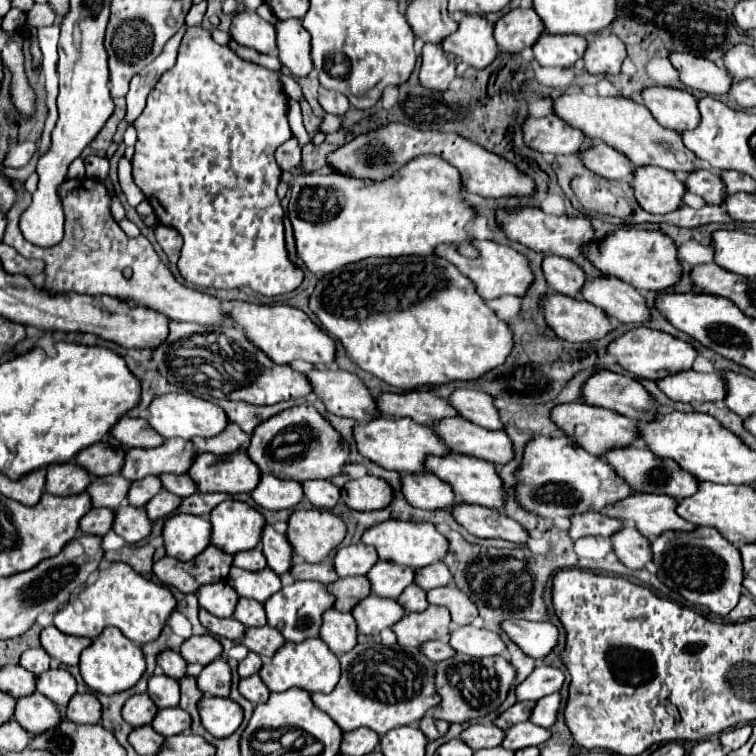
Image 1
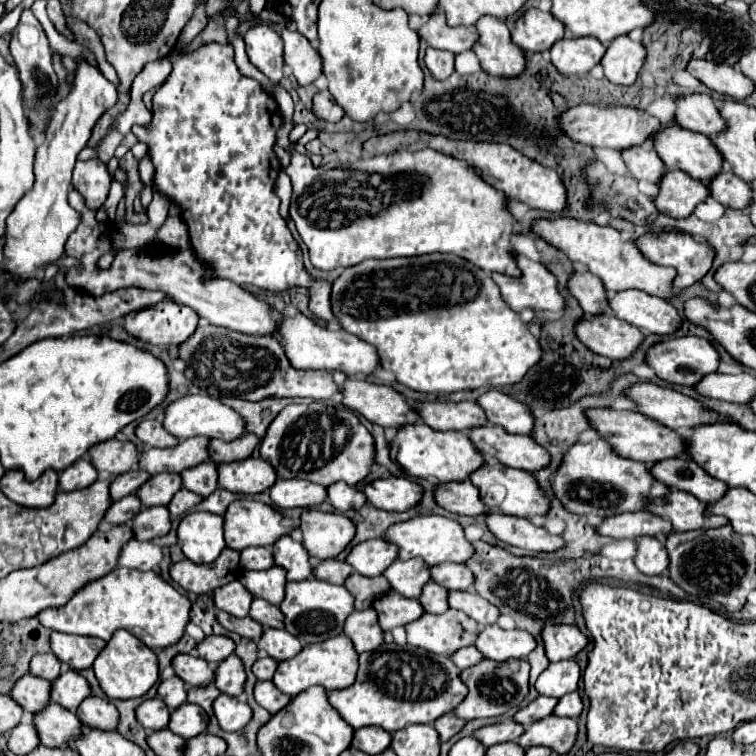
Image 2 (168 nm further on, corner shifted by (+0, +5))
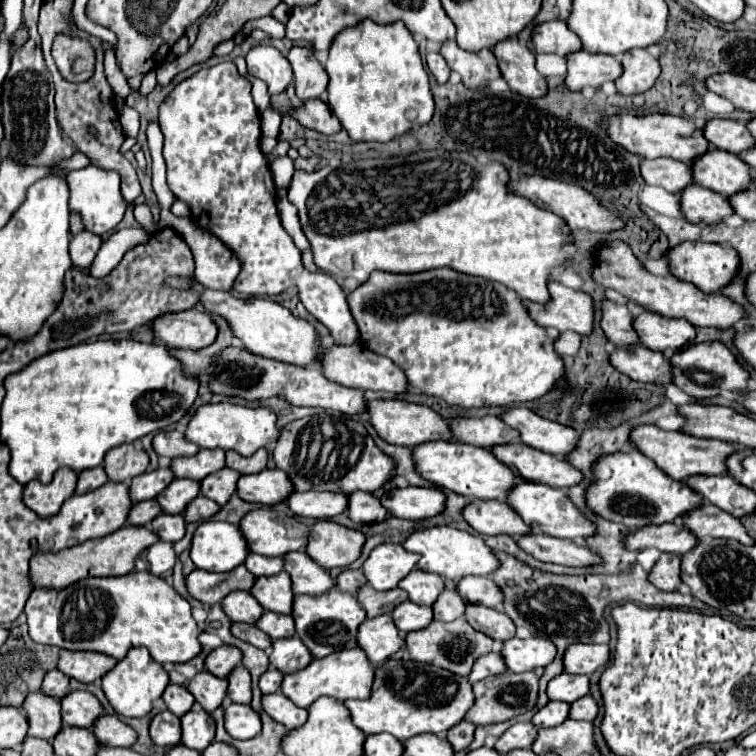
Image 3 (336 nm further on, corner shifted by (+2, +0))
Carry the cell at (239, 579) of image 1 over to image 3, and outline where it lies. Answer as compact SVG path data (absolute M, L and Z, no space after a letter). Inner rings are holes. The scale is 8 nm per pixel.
M280 572L276 576L268 576L268 578L258 578L250 592L266 610L272 610L278 614L292 612L294 594L292 594L292 584L290 584L288 572Z

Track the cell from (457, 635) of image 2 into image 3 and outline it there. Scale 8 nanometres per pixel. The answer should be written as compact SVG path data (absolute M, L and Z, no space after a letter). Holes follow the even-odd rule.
M458 618L454 622L436 622L434 620L428 628L408 632L406 648L416 662L428 662L428 664L444 668L448 672L454 672L458 676L468 676L470 668L474 666L474 660L478 660L478 656L484 656L494 650L494 640L488 638L486 634L474 630L466 622L466 618Z

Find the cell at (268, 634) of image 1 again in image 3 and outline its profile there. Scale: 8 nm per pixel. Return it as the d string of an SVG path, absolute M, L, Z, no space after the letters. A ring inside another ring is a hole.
M282 638L282 640L272 642L270 664L284 674L298 672L298 670L306 668L312 660L314 660L314 656L298 638Z

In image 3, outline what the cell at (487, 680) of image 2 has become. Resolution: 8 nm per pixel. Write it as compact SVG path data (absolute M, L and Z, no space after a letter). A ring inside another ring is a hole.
M504 672L502 676L492 676L486 680L480 680L474 684L474 694L476 702L466 714L466 720L484 726L484 724L496 724L496 722L506 722L514 716L530 712L536 702L538 702L538 676L534 672Z

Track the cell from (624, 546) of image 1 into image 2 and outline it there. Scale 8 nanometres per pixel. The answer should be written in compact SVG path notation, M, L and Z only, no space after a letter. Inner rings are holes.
M644 535L636 541L634 563L646 575L660 575L668 567L666 547L658 539Z

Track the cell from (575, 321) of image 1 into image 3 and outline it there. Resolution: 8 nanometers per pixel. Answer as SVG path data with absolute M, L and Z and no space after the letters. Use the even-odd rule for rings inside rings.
M646 346L616 348L610 356L612 364L636 382L650 382L666 386L672 382L672 364L660 352L652 352Z

